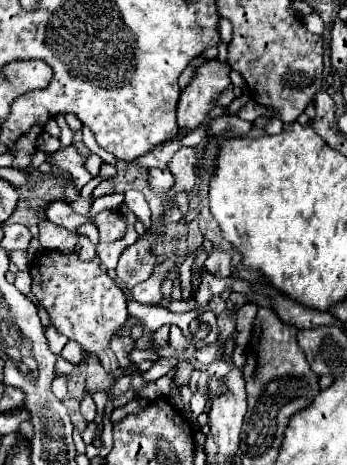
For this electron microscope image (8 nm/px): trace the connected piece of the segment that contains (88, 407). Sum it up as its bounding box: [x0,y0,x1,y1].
[80,391,96,421]

